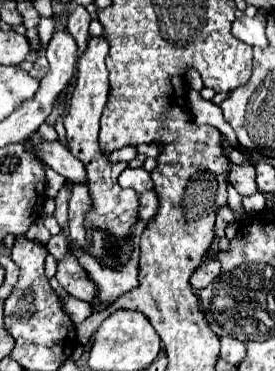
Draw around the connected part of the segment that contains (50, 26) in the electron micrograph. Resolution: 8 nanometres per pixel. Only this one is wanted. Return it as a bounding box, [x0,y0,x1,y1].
[39,16,55,46]

